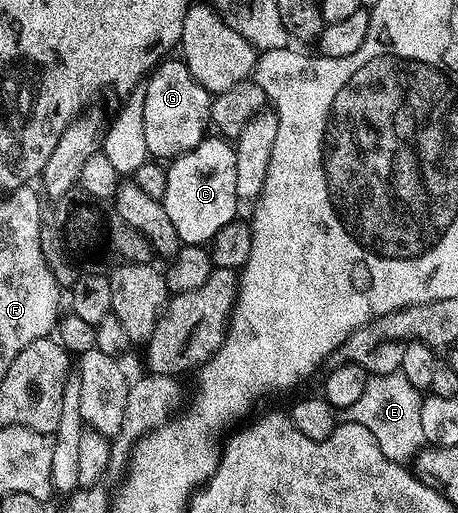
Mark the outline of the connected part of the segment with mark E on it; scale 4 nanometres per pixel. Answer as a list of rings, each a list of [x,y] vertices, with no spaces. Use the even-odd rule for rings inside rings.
[[[383,370],[372,375],[361,398],[357,398],[353,406],[345,409],[345,416],[350,423],[365,426],[365,430],[373,434],[377,446],[381,446],[381,450],[390,460],[405,462],[414,457],[425,444],[421,430],[423,396],[402,370],[391,371]]]

